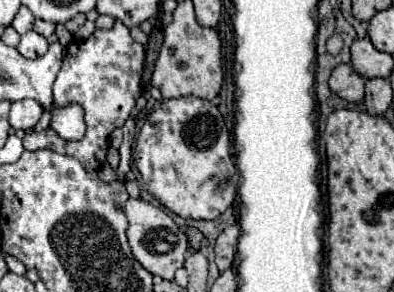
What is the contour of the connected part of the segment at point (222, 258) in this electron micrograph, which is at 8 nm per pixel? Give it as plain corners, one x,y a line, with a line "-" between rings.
233,223
229,225
219,237
217,237
217,245
215,245
215,263
219,267
219,271
225,271
227,267
231,267
233,257
235,257
235,245
239,239
239,225

